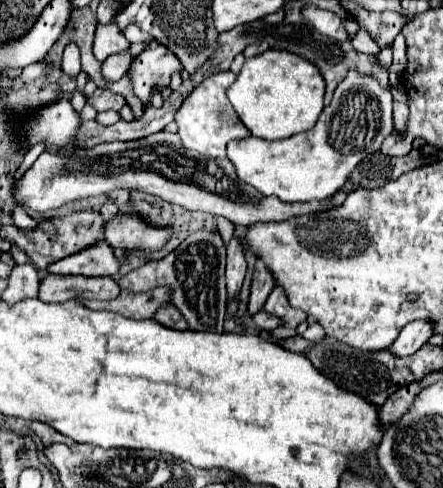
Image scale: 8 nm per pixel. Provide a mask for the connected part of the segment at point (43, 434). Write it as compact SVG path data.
M33 422L31 428L33 428L33 432L41 438L41 442L43 442L45 446L51 446L51 444L55 444L55 442L61 442L61 444L67 444L67 446L75 446L75 440L65 438L63 434L55 432L55 428L51 428L51 426L43 424L43 422Z

